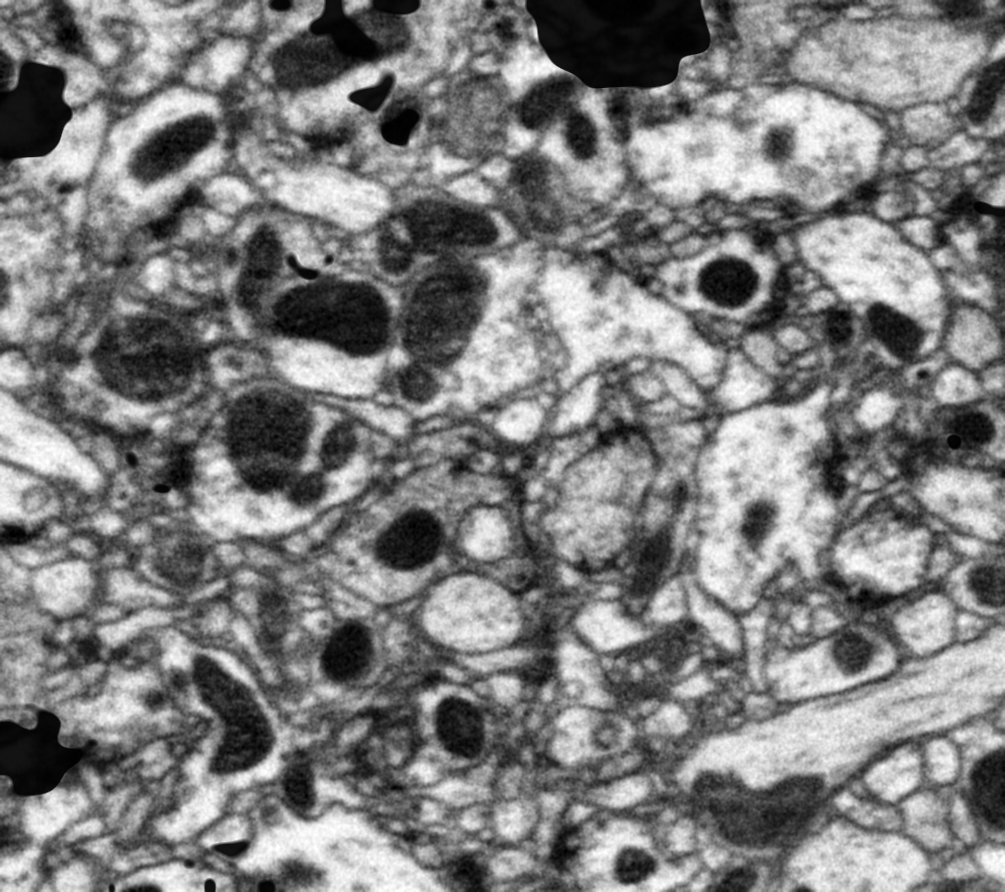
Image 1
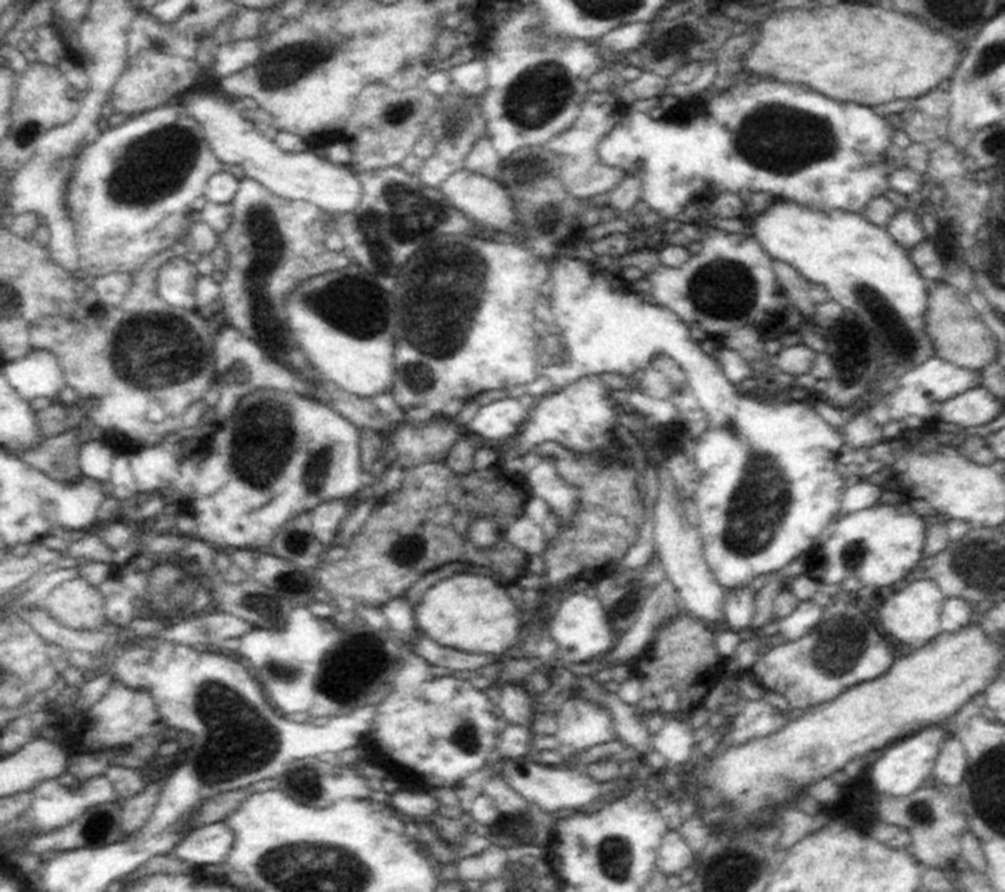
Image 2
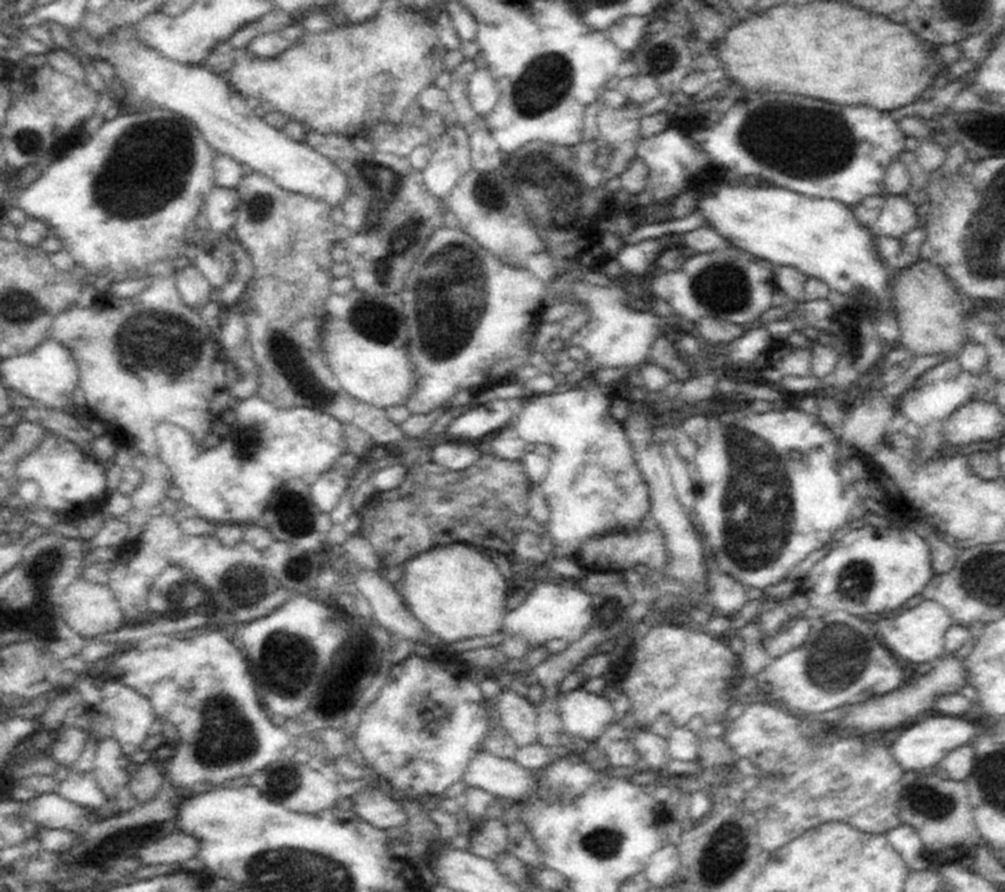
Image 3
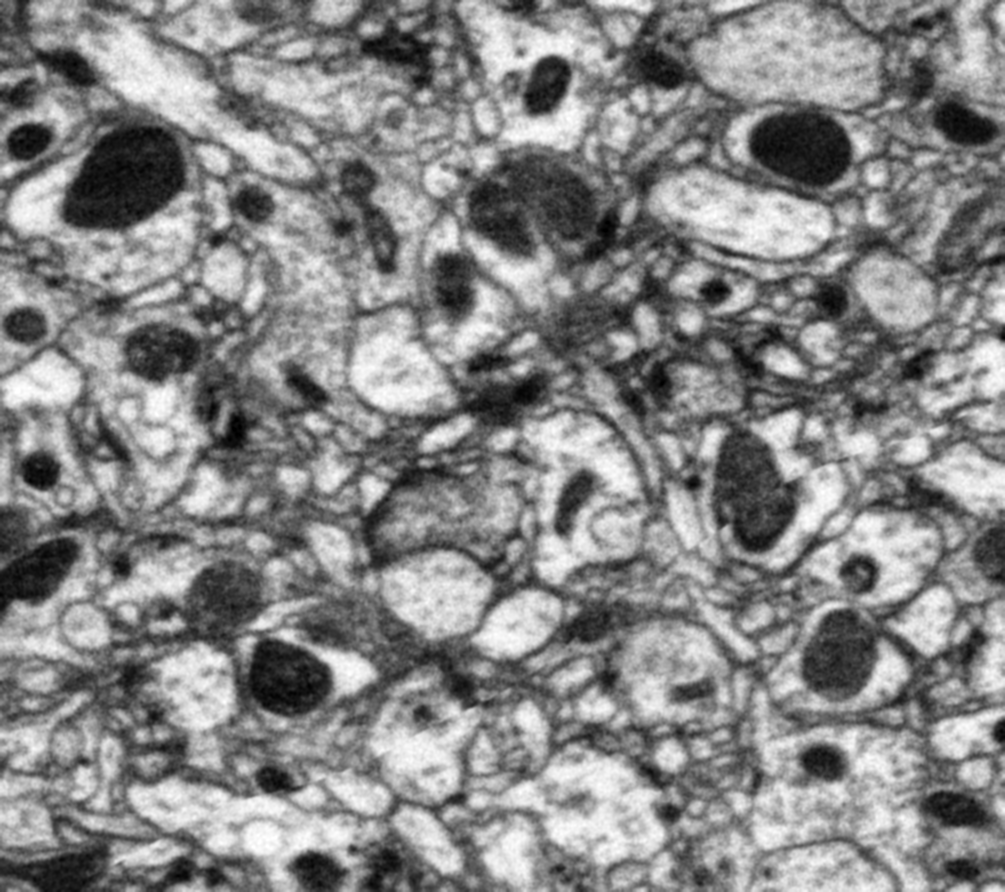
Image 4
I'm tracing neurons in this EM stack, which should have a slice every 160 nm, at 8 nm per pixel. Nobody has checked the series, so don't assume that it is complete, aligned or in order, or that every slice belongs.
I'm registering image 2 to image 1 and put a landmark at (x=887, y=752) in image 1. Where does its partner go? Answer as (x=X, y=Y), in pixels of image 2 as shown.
(x=888, y=750)

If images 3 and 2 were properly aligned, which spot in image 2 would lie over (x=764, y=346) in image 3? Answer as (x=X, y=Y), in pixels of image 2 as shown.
(x=767, y=347)

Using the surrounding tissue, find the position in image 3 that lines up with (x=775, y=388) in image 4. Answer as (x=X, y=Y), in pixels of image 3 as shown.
(x=783, y=393)

